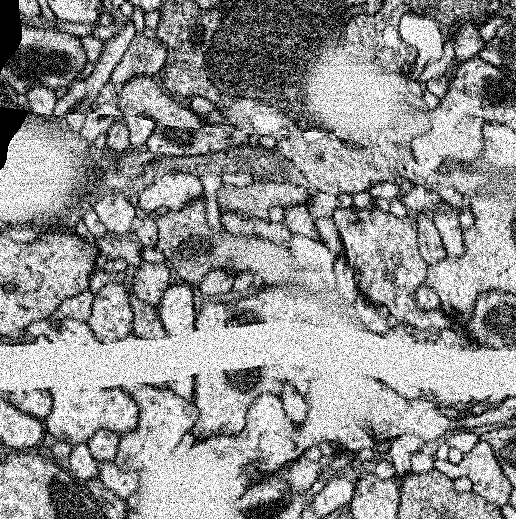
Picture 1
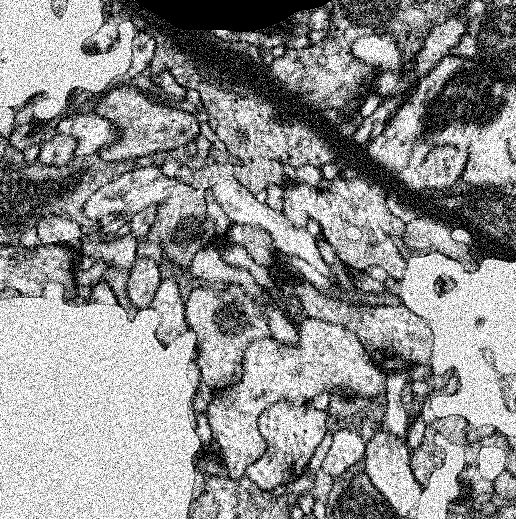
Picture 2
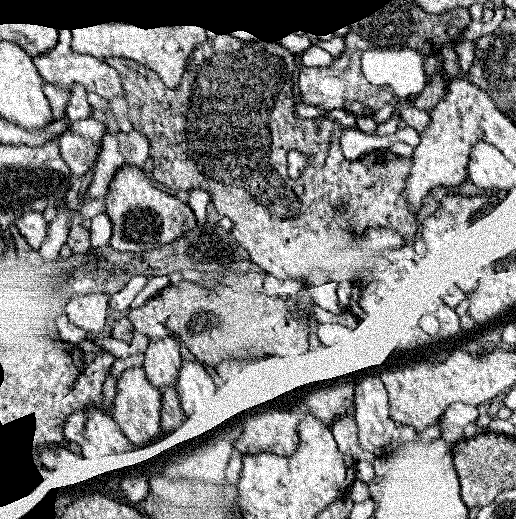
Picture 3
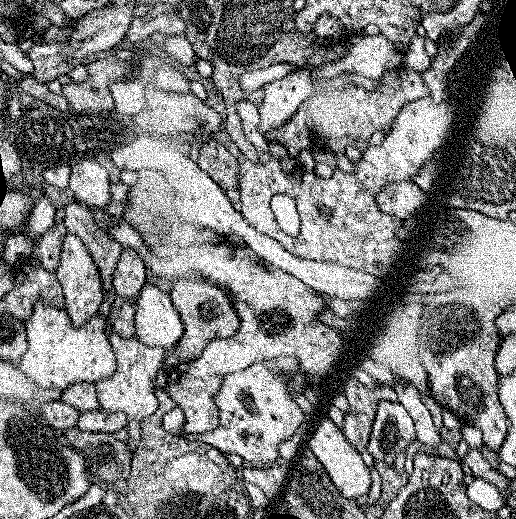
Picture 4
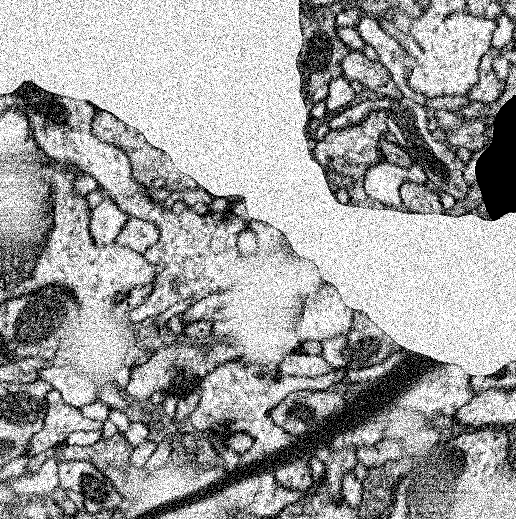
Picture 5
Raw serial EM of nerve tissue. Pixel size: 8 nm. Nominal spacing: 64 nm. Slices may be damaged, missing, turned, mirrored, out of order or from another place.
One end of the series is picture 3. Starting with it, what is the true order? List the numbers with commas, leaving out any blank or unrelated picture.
3, 1, 2, 5, 4

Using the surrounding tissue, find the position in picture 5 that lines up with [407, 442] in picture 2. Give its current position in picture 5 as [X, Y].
[151, 462]

